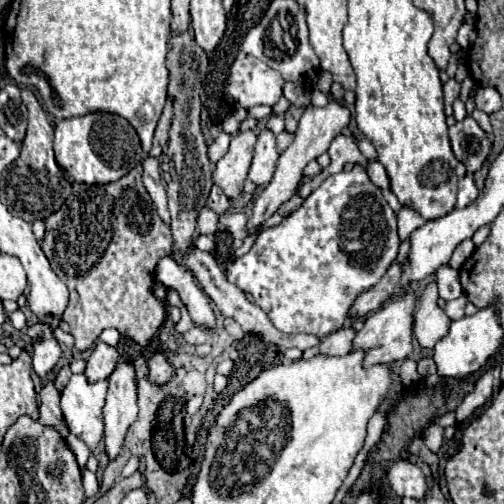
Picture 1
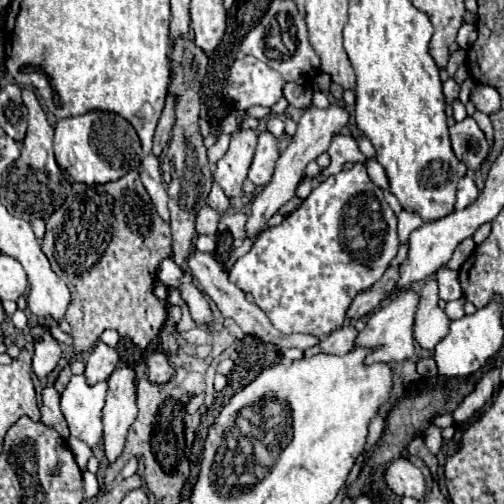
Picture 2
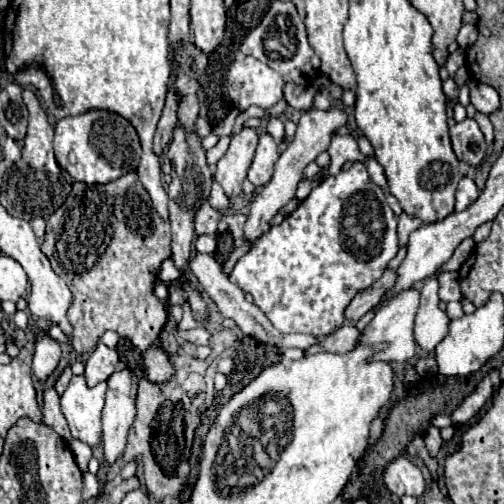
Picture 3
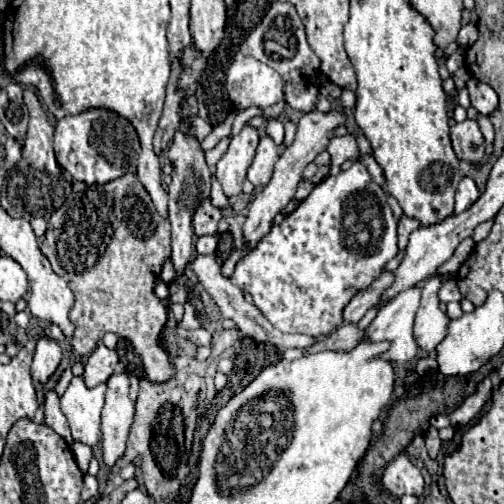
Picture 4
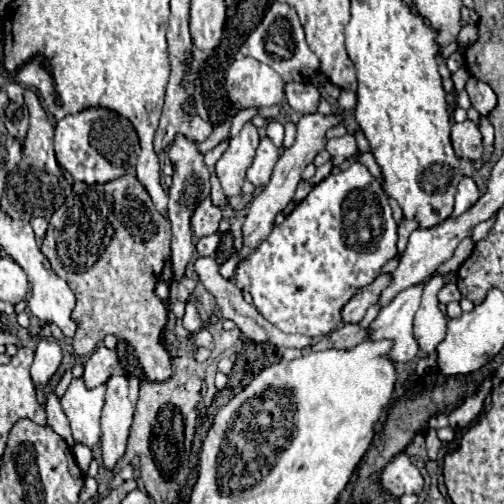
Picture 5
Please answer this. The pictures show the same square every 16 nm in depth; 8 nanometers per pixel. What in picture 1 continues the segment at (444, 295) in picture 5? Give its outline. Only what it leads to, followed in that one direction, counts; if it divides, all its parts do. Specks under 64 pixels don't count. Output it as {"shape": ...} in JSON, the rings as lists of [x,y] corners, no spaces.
{"shape":[[[440,266],[436,270],[436,282],[440,290],[440,298],[444,300],[456,300],[462,296],[462,286],[458,280],[458,270],[452,270],[450,266]]]}

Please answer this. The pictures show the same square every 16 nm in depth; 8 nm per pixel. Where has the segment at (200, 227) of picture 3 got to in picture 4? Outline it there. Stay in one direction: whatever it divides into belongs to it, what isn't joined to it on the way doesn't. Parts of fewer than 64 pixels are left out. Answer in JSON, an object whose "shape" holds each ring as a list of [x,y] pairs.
{"shape":[[[204,200],[198,206],[198,210],[194,212],[194,216],[192,216],[192,226],[194,226],[196,238],[208,236],[208,234],[216,234],[220,218],[222,218],[222,210],[212,206],[210,200]]]}

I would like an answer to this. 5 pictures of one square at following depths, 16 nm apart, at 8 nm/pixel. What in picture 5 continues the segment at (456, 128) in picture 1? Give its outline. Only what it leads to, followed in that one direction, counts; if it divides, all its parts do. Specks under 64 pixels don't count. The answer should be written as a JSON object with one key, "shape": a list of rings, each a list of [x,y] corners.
{"shape":[[[472,120],[452,126],[452,146],[456,156],[476,160],[482,156],[482,136]]]}

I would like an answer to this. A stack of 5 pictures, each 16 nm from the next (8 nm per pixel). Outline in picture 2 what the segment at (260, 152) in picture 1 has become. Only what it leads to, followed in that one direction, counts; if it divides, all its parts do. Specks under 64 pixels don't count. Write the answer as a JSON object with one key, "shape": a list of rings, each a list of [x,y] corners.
{"shape":[[[262,132],[258,136],[258,146],[256,146],[252,166],[248,170],[248,180],[254,182],[256,186],[266,186],[272,178],[278,156],[280,156],[280,152],[276,146],[276,138],[270,132]]]}

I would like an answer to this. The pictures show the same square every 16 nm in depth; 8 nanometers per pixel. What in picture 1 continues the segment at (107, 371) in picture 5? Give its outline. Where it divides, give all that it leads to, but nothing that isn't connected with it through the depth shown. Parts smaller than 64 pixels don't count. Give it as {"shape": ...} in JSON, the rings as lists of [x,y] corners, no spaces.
{"shape":[[[96,342],[88,362],[86,362],[86,376],[88,376],[88,382],[90,384],[96,384],[100,380],[106,380],[114,368],[118,364],[118,352],[116,348],[104,344],[104,342]]]}

